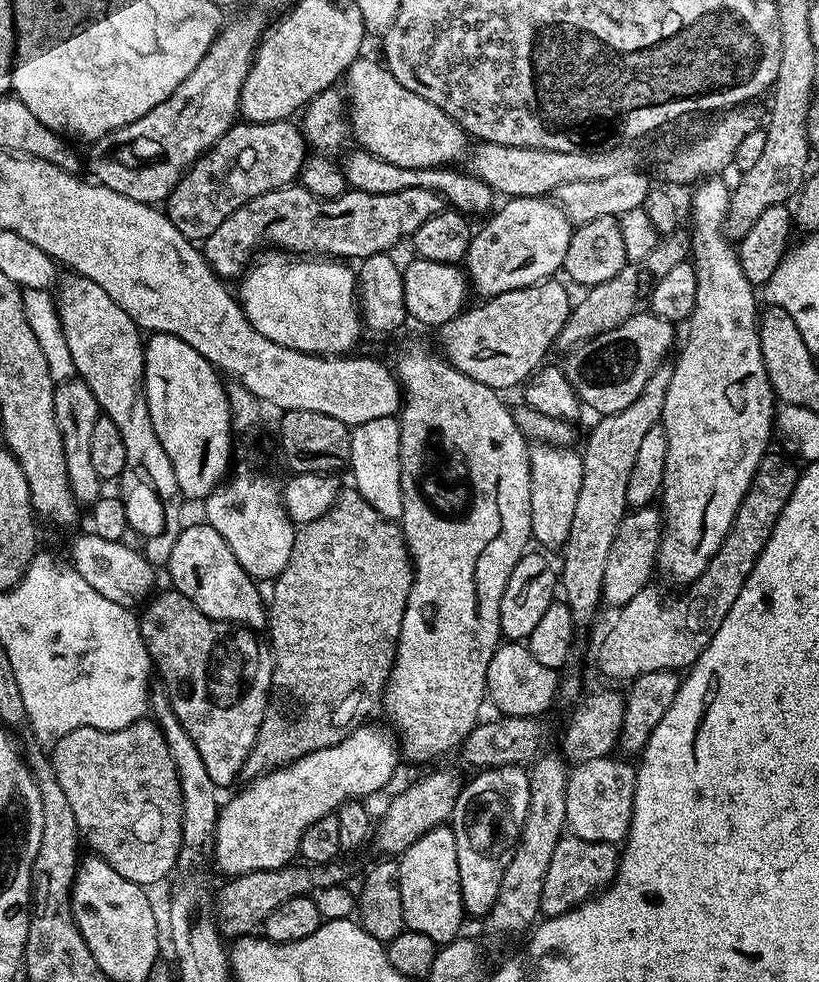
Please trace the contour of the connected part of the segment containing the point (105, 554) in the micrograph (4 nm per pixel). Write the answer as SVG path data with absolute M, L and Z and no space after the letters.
M85 532L72 544L71 563L76 572L80 573L98 594L124 608L136 608L140 602L147 601L146 596L154 586L154 570L141 554L139 549L128 547L123 541L98 538L91 532Z

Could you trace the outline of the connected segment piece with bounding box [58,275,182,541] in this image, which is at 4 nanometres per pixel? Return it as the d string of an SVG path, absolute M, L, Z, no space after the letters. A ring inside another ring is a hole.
M73 275L68 288L58 292L58 311L75 375L90 386L101 413L118 426L122 446L126 446L126 466L118 477L118 489L126 510L128 526L145 541L160 540L168 532L168 516L180 512L180 487L174 478L174 466L154 434L150 410L144 397L144 346L141 329L98 286L85 276ZM141 336L141 340L140 340Z

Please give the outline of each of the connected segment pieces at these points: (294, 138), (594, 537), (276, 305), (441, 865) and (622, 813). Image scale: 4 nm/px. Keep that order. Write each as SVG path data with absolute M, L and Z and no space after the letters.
M291 119L265 124L237 122L213 148L209 148L197 159L184 173L178 186L166 201L166 214L174 222L179 233L187 240L202 242L207 236L214 234L214 230L218 230L218 226L222 226L222 222L226 222L226 218L230 218L230 214L234 214L234 210L238 210L246 202L270 190L286 188L293 183L304 168L306 141L303 131L297 125L295 128L292 123Z
M665 362L654 370L650 382L626 406L626 410L615 412L613 416L605 416L597 419L593 426L588 441L582 447L582 490L578 490L578 506L574 506L574 522L570 526L568 541L565 542L562 555L564 555L564 569L559 569L558 580L562 585L562 596L569 610L572 611L573 621L588 620L596 612L596 607L601 607L604 591L602 590L602 578L606 574L606 558L610 554L610 545L614 542L614 534L618 534L618 526L622 518L629 511L626 502L626 482L630 482L630 470L634 470L634 458L638 458L638 450L642 447L642 438L650 434L650 430L661 423L664 415L664 403L666 402L666 390L670 386L672 377L672 364Z
M268 250L263 255L243 273L239 281L238 299L252 328L278 346L306 352L309 356L329 357L351 353L355 349L352 347L360 340L362 329L357 273L353 269L351 272L347 263L336 258L301 258L283 250Z
M441 826L422 834L418 842L410 845L405 852L399 853L400 865L400 893L402 894L402 914L407 931L426 934L437 946L443 946L457 939L461 935L460 927L466 921L462 890L458 878L458 854L451 827Z
M611 755L587 760L575 765L569 771L566 786L566 825L571 835L588 842L602 842L613 846L628 839L628 831L632 825L632 807L634 806L634 790L636 789L636 768L622 760L612 760Z

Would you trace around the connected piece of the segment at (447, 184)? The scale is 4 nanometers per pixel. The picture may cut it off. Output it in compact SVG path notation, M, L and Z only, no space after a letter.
M355 150L350 156L342 160L342 171L347 183L357 192L366 194L398 194L402 190L411 188L429 188L437 192L441 200L447 202L455 211L463 212L469 218L491 213L494 208L492 196L494 190L486 182L482 182L477 176L471 176L466 170L460 170L452 166L442 168L403 168L394 166L394 162L386 162L378 158L372 152Z

